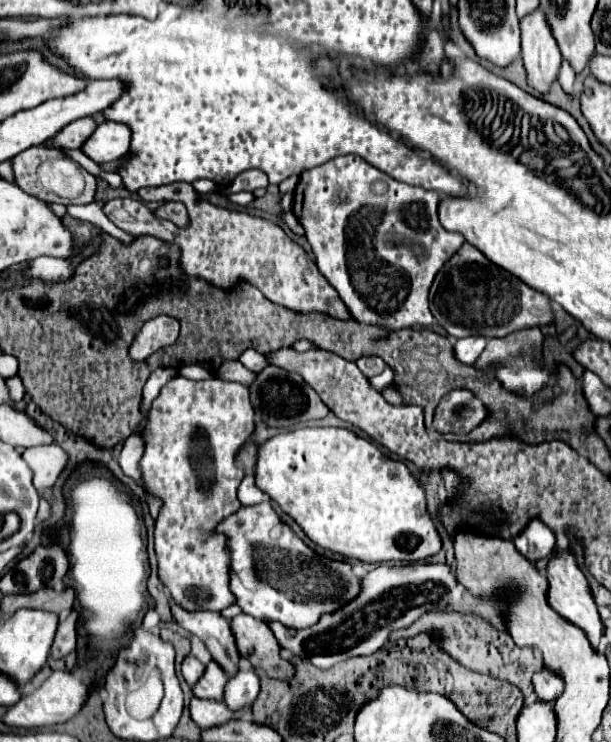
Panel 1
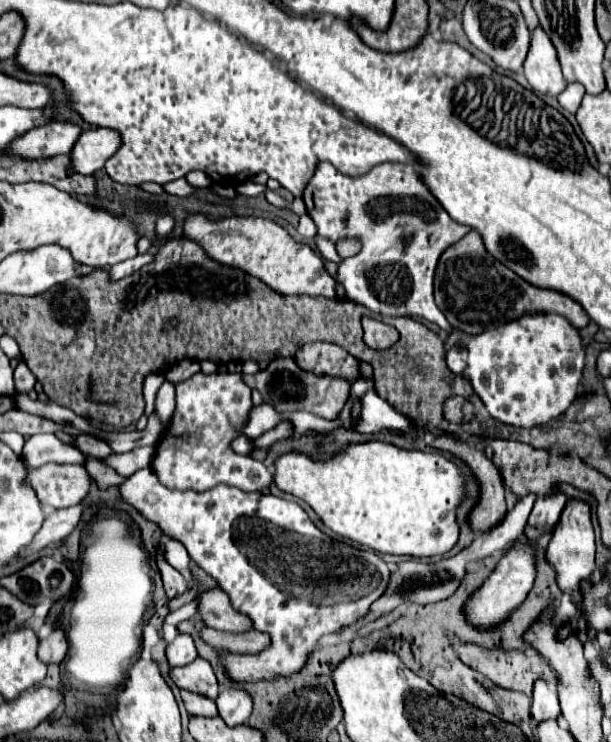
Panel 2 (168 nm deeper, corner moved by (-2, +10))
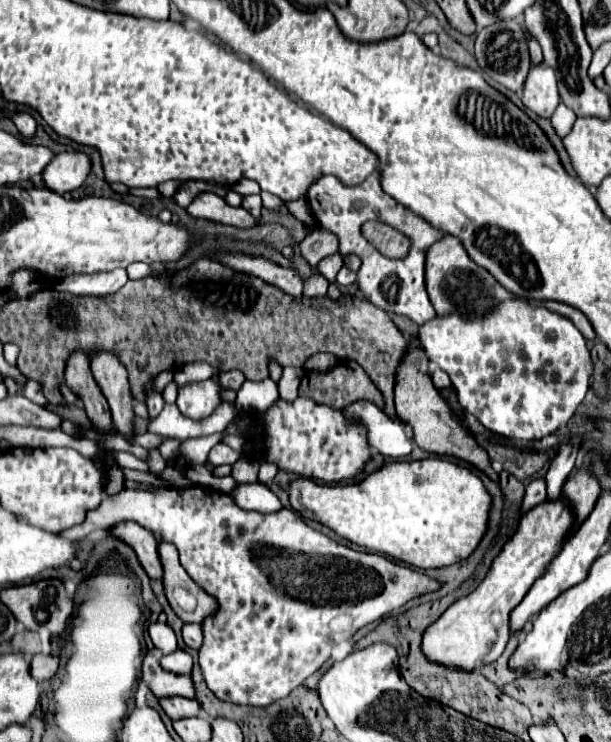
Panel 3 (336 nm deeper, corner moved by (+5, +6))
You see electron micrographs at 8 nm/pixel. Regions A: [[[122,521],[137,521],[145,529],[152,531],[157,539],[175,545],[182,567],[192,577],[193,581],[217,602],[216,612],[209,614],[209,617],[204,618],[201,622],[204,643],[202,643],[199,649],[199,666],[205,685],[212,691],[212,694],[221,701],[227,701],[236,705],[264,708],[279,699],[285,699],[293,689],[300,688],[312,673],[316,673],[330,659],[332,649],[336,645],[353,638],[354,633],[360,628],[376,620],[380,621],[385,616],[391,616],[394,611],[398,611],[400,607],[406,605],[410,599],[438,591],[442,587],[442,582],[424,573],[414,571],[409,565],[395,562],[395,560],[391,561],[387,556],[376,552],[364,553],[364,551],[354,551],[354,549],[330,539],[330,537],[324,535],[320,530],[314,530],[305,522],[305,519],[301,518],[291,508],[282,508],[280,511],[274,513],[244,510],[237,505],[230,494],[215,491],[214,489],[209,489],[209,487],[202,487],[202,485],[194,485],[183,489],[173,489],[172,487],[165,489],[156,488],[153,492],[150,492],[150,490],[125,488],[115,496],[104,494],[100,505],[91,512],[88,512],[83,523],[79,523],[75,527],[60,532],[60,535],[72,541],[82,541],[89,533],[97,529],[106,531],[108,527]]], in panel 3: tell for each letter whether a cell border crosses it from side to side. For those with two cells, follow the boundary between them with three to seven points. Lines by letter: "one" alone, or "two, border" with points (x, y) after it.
A: one

